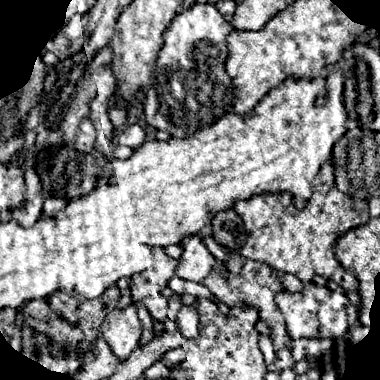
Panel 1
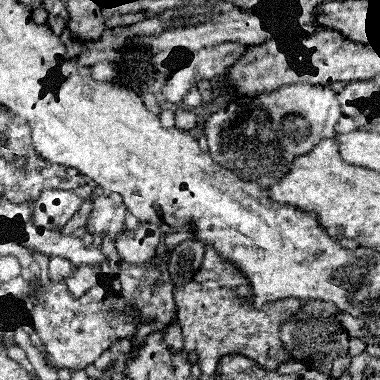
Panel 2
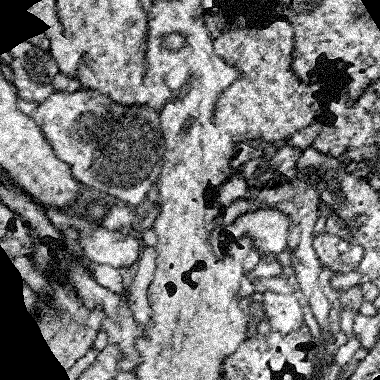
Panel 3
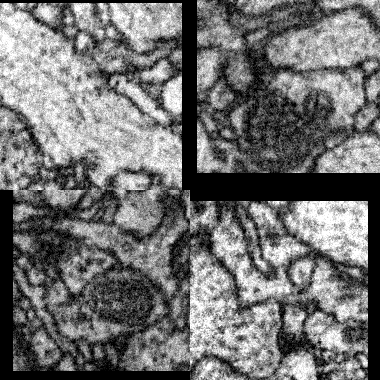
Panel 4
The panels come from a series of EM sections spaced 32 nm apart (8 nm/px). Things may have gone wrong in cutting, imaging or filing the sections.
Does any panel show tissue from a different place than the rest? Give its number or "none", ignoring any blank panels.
none

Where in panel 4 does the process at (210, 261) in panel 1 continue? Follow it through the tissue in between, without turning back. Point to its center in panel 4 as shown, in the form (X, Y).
(141, 214)

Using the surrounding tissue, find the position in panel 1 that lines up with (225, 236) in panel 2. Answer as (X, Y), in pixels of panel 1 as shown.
(234, 180)

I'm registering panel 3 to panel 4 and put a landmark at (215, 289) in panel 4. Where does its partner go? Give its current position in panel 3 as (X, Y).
(234, 105)

